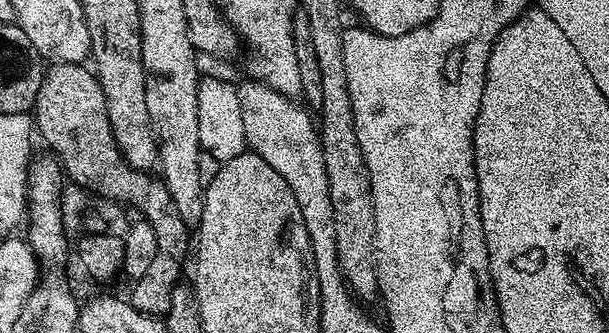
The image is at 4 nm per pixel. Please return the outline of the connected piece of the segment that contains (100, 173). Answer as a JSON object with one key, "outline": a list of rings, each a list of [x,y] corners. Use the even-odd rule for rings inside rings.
{"outline":[[[50,63],[45,68],[40,93],[36,93],[32,119],[37,134],[39,131],[43,141],[54,150],[53,158],[58,160],[69,182],[71,179],[106,199],[135,207],[138,215],[152,227],[156,235],[156,257],[148,271],[133,280],[128,302],[140,313],[165,317],[172,305],[172,289],[183,282],[182,270],[188,267],[192,231],[184,225],[180,213],[176,213],[176,205],[172,205],[172,197],[161,178],[132,169],[124,161],[108,121],[104,89],[98,83],[97,74],[88,68],[81,63]]]}

